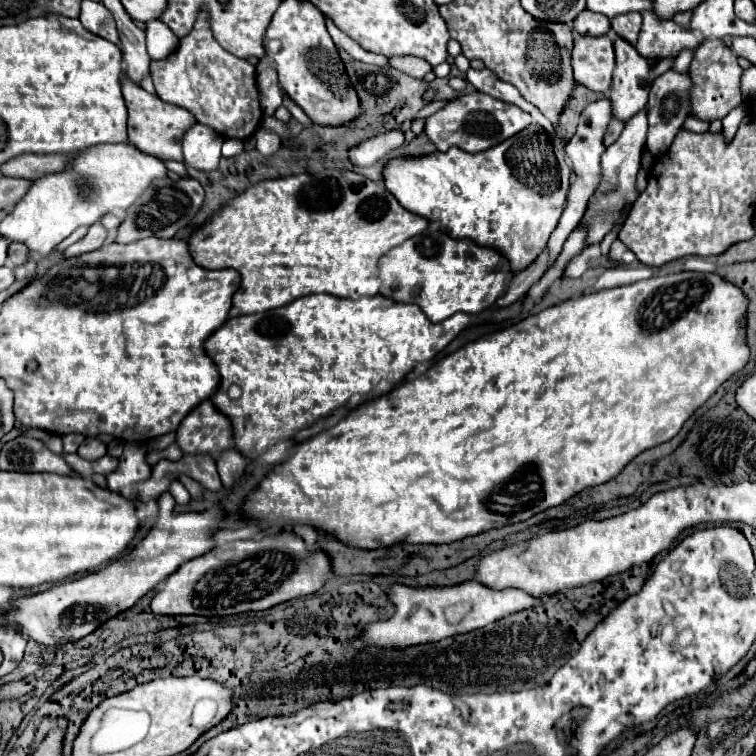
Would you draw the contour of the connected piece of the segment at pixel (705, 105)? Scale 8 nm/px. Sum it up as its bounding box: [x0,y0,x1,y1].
[688,40,750,122]

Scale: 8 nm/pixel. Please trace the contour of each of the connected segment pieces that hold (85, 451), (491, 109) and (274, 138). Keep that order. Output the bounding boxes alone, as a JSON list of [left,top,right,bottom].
[[78,438,106,460],[424,92,532,154],[254,128,282,156]]

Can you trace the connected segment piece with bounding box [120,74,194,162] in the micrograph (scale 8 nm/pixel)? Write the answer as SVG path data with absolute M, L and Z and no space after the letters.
M122 74L122 94L126 100L126 108L128 108L128 138L130 142L140 148L142 152L166 158L166 160L176 160L182 162L182 134L188 126L194 124L194 116L174 104L168 104L164 100L160 100L154 94L148 94L142 86L136 86L136 82L128 82L128 76Z

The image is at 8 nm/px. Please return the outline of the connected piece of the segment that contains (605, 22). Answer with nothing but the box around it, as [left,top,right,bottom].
[572,10,610,36]

